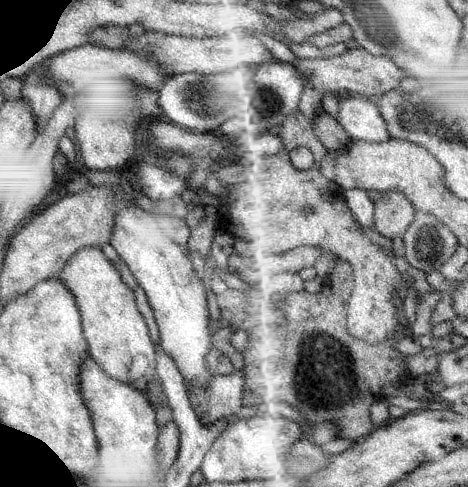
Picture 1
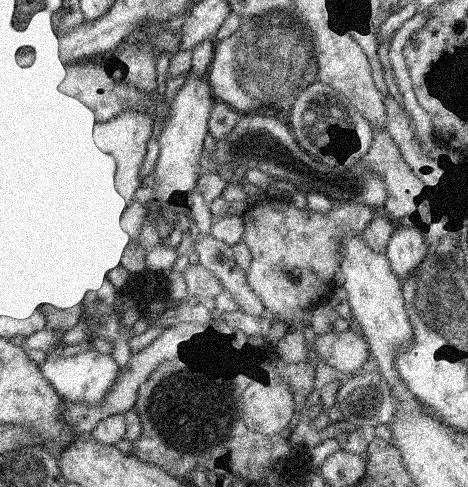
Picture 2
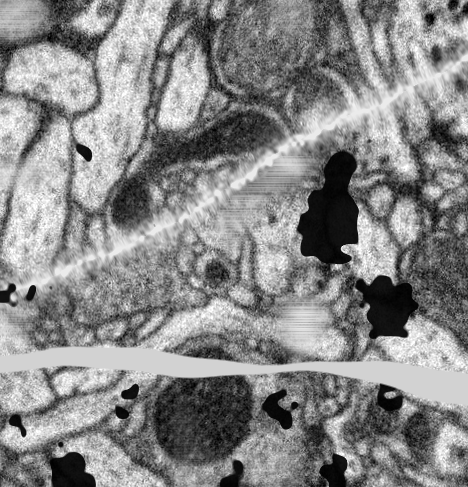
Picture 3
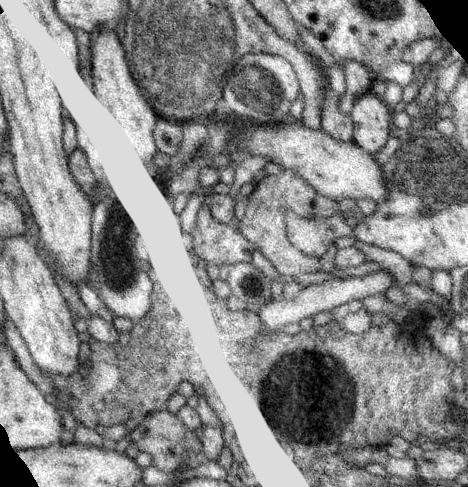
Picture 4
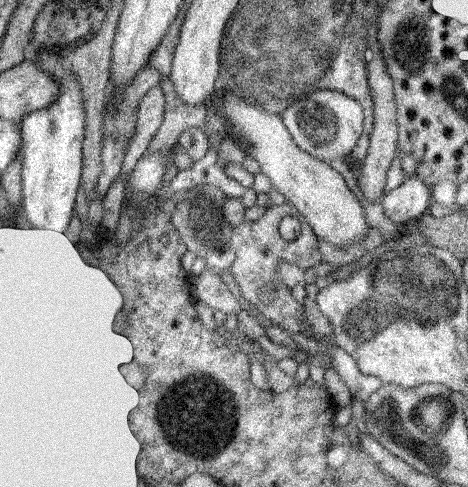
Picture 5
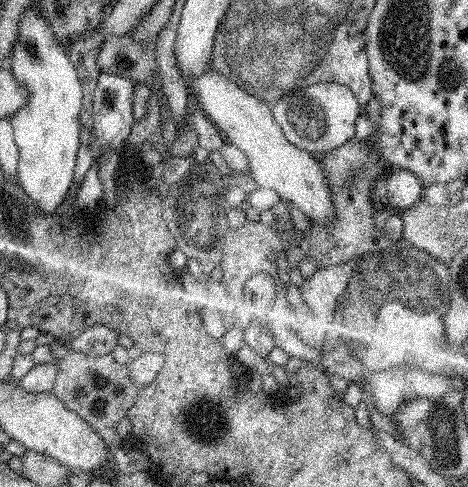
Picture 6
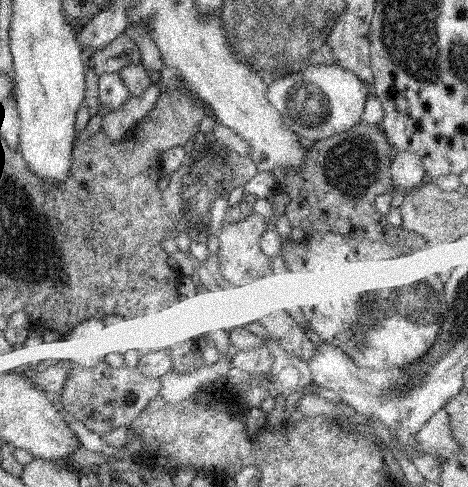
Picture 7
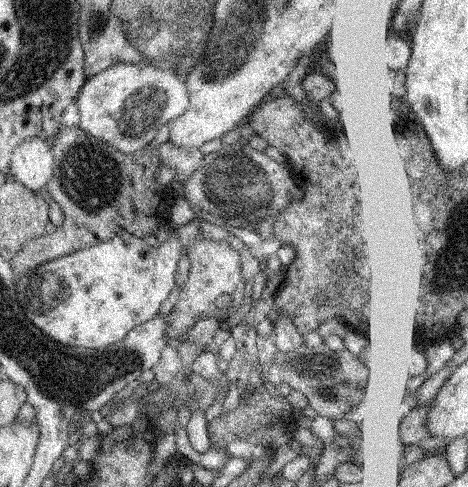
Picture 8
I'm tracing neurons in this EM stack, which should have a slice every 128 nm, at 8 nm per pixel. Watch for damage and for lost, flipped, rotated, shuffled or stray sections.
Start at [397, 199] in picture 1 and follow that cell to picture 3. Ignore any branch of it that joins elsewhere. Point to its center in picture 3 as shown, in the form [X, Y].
[82, 413]

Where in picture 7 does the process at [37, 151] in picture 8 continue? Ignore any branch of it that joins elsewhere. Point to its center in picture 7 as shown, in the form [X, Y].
[406, 169]

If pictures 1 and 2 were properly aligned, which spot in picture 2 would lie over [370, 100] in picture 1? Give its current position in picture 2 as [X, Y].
[428, 262]

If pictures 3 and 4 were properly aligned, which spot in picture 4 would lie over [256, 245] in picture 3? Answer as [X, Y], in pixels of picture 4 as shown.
[269, 241]

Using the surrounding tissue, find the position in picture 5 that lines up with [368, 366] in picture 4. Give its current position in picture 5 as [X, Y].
[265, 419]

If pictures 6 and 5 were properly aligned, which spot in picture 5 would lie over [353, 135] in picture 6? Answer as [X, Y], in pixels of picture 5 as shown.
[360, 137]

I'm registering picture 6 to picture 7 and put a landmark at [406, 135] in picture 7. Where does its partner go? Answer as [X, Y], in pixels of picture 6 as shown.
[401, 141]

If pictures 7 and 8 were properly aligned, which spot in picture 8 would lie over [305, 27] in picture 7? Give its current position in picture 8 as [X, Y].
[145, 35]

